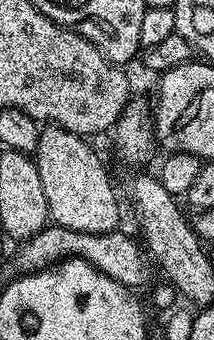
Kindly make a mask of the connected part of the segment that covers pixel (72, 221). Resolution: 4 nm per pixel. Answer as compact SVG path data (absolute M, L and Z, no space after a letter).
M46 125L38 133L36 162L50 219L64 229L100 235L119 230L118 195L102 159L89 147L87 140L63 127Z

